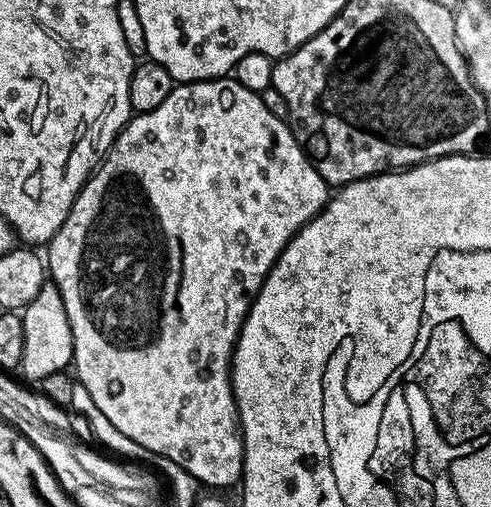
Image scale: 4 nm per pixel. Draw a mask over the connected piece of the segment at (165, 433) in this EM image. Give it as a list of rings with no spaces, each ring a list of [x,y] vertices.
[[[234,77],[181,83],[171,90],[161,105],[157,105],[157,109],[132,114],[111,142],[103,162],[95,168],[73,201],[73,209],[69,209],[65,225],[61,225],[51,242],[46,244],[45,267],[50,282],[61,293],[61,301],[65,301],[65,313],[73,333],[74,378],[89,389],[89,397],[93,397],[97,409],[101,409],[101,413],[105,413],[105,417],[109,417],[109,421],[113,421],[113,426],[121,429],[125,437],[161,457],[169,457],[169,461],[177,461],[177,465],[181,465],[181,469],[185,469],[185,473],[193,476],[196,483],[204,488],[221,489],[217,487],[231,487],[234,483],[236,486],[243,478],[243,436],[231,388],[231,355],[235,352],[235,343],[239,340],[251,303],[277,257],[287,242],[326,207],[328,198],[329,188],[321,173],[317,173],[303,152],[290,126],[265,109],[265,101],[261,101],[259,92],[250,91]]]

